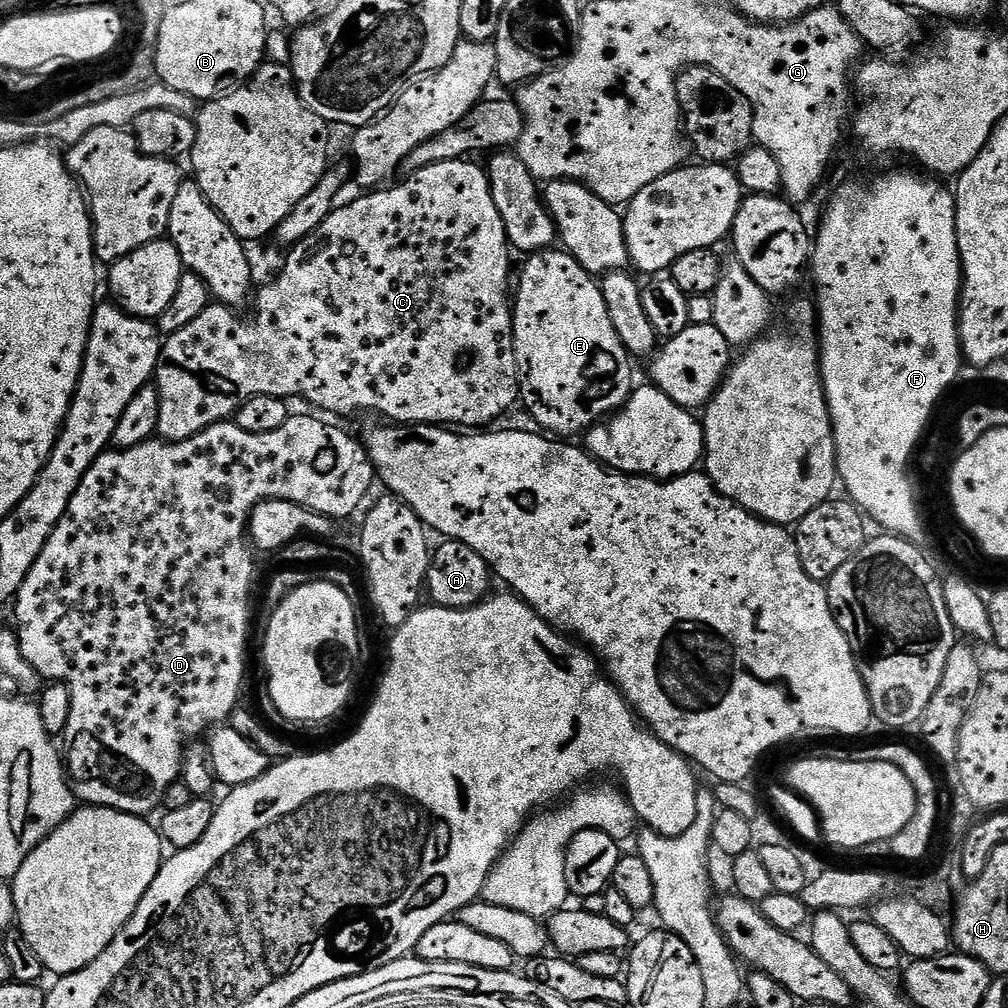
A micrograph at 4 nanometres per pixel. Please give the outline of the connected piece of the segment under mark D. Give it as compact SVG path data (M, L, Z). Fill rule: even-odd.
M296 414L289 415L288 421L278 426L278 430L270 430L266 434L250 434L235 422L225 422L194 434L194 438L153 438L138 446L105 450L96 459L94 466L86 470L78 490L70 498L70 506L66 506L66 514L62 514L58 526L54 526L42 554L38 554L30 574L26 574L26 582L22 582L14 597L14 631L20 639L20 649L26 662L30 662L45 681L64 684L70 690L70 722L62 740L68 743L66 771L72 795L77 801L97 808L117 808L131 816L147 817L148 812L163 805L166 790L181 779L185 748L211 733L213 728L223 725L237 711L236 703L240 700L244 675L248 672L248 627L252 624L252 583L256 580L249 520L255 508L264 500L285 500L312 512L356 512L367 498L372 480L374 484L372 459L363 443L324 420Z

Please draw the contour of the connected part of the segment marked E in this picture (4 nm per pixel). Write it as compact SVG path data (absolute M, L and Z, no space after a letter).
M545 250L534 252L527 257L524 269L520 272L520 293L515 293L512 304L512 329L514 330L514 350L520 367L520 400L528 407L528 412L541 424L539 427L545 433L555 434L560 438L576 438L579 434L587 433L593 424L599 424L605 418L611 417L624 407L632 396L634 381L632 381L633 357L622 346L622 338L618 338L618 330L614 330L614 322L610 322L610 314L606 310L606 302L602 298L602 290L592 273L587 272L569 252L563 250Z

